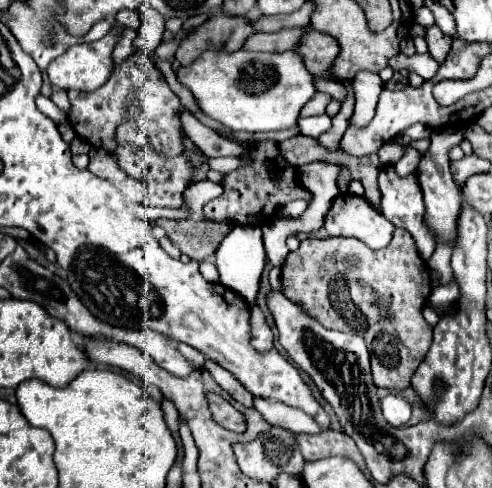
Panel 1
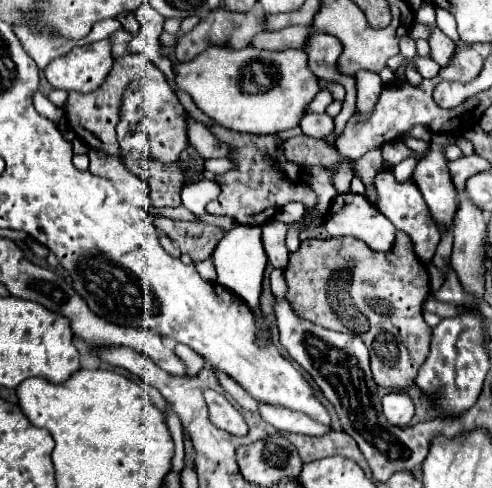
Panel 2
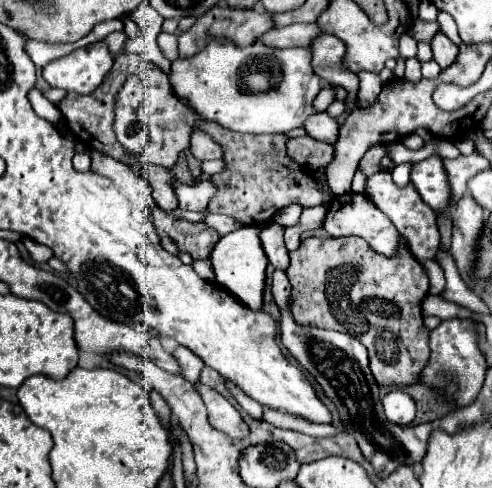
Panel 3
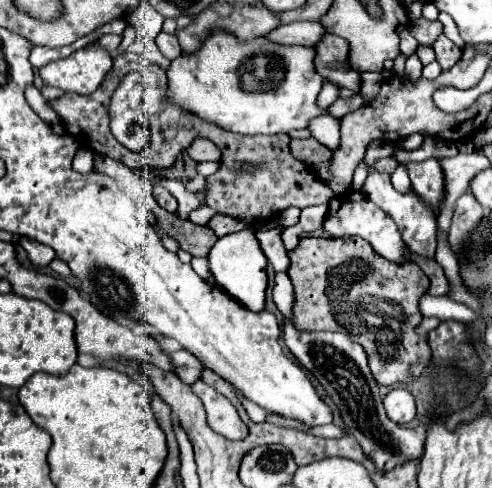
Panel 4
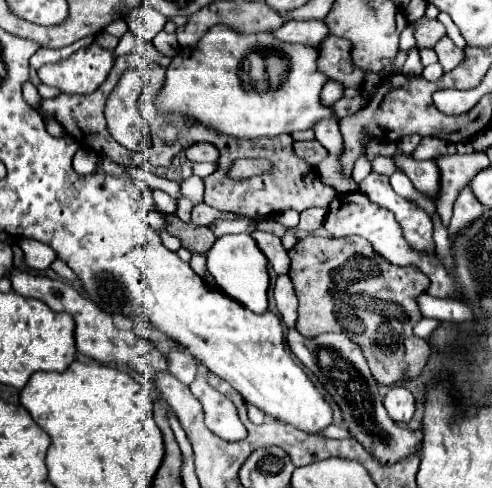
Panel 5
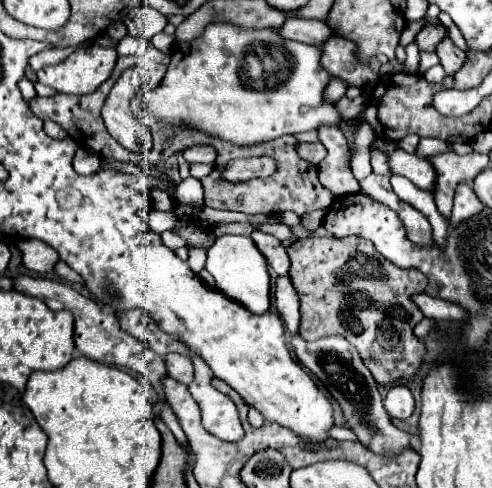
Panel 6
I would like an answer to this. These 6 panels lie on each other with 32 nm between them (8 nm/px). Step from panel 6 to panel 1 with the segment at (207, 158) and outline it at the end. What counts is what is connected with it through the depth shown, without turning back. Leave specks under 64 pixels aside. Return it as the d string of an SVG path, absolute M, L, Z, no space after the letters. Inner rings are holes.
M182 106L180 116L182 116L182 128L188 134L188 138L210 158L216 158L216 156L236 156L236 158L240 158L244 154L244 146L240 148L238 142L230 142L230 140L222 138L218 132L200 124L200 120L196 120L188 108Z

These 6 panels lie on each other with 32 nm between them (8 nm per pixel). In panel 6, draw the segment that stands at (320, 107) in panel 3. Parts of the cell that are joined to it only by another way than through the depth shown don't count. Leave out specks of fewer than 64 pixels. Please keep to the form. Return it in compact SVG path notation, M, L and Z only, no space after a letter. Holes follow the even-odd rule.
M332 78L332 80L328 82L328 88L324 88L324 98L326 98L326 100L332 100L332 102L338 102L338 100L344 96L346 88L348 88L348 86L346 86L342 80Z

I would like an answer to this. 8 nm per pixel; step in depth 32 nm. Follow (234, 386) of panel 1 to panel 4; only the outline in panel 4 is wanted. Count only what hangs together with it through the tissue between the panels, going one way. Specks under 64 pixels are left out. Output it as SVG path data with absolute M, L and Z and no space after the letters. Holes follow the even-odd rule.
M238 393L238 396L240 397L240 401L245 408L249 418L256 423L261 423L265 420L266 417L266 411L259 407L257 404L253 403L252 401L245 398L243 395Z

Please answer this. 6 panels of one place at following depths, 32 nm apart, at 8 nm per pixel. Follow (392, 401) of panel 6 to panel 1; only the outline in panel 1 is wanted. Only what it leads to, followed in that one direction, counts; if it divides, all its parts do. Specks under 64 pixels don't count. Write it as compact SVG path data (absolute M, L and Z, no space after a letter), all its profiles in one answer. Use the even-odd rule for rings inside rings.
M388 394L382 398L382 412L388 424L392 426L404 426L412 414L412 408L408 400L404 400L398 394Z

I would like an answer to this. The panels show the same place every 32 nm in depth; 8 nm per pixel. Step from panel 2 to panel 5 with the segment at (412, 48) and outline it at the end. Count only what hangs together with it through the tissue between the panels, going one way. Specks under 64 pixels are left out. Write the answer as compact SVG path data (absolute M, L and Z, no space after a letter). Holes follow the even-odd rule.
M408 24L400 34L400 50L408 52L412 48L416 48L416 38L414 38L414 26Z

